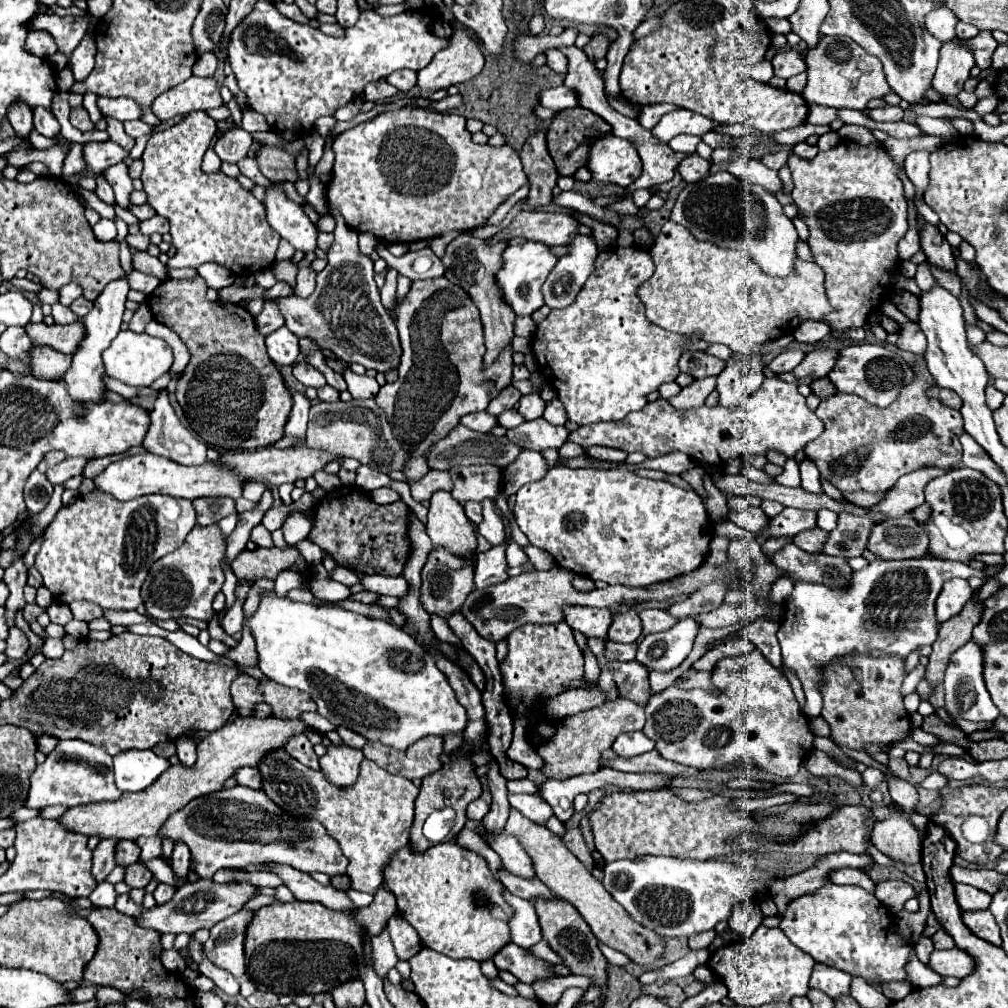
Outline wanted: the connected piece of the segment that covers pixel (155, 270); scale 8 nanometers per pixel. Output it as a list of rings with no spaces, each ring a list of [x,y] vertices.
[[[141,251],[133,253],[131,263],[133,263],[133,269],[137,269],[141,273],[151,273],[151,275],[155,275],[161,281],[167,279],[167,275],[165,275],[167,267],[157,257],[151,257],[149,253],[141,253]]]

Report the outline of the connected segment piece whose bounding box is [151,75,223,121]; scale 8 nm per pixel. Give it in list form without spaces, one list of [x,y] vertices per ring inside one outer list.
[[[189,77],[177,87],[161,93],[151,109],[159,117],[159,121],[169,121],[175,115],[191,113],[195,109],[211,109],[221,107],[223,99],[219,95],[217,81],[213,77]]]

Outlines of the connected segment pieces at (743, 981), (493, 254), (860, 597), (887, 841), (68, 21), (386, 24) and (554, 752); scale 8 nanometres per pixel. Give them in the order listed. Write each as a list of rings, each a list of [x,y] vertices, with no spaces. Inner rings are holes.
[[[759,927],[755,935],[741,943],[731,943],[717,949],[707,967],[725,983],[727,997],[739,1005],[765,1005],[773,1001],[791,1001],[797,995],[807,995],[809,977],[815,961],[797,949],[781,929]]]
[[[459,235],[457,239],[453,239],[447,249],[445,255],[441,257],[443,265],[445,265],[445,277],[463,287],[475,301],[477,309],[481,311],[481,323],[483,323],[483,333],[485,333],[485,365],[491,365],[499,353],[503,351],[505,345],[511,343],[513,339],[513,319],[515,313],[513,309],[503,301],[503,295],[499,293],[499,285],[495,285],[495,273],[501,269],[501,257],[503,251],[507,247],[507,241],[501,241],[499,245],[487,245],[485,239],[477,239],[477,237],[469,237],[469,235]]]
[[[877,559],[863,567],[861,571],[853,571],[851,579],[845,587],[831,589],[823,583],[805,583],[795,581],[795,589],[783,605],[783,619],[781,627],[777,631],[777,639],[781,643],[783,651],[783,665],[789,667],[797,679],[803,685],[805,699],[807,699],[807,713],[819,715],[821,713],[821,683],[823,679],[823,667],[833,665],[835,661],[841,661],[843,657],[857,655],[857,653],[869,653],[871,657],[907,657],[909,653],[933,645],[939,633],[939,621],[935,621],[935,599],[939,597],[939,591],[943,583],[951,577],[963,577],[969,579],[971,575],[985,577],[983,571],[975,571],[961,561],[943,561],[943,559],[903,559],[903,561],[883,561]]]
[[[889,807],[889,817],[875,825],[871,841],[883,855],[895,861],[901,861],[907,865],[921,863],[919,831],[895,807]]]
[[[37,13],[35,21],[31,21],[31,31],[47,31],[51,37],[55,37],[55,43],[59,51],[67,57],[75,51],[75,47],[81,43],[83,35],[91,31],[91,27],[97,23],[95,17],[59,17],[49,13]]]
[[[257,1],[253,11],[243,17],[239,27],[233,29],[227,45],[227,61],[237,77],[241,91],[247,95],[247,103],[253,111],[265,115],[273,131],[303,133],[313,129],[315,119],[321,115],[333,115],[339,107],[357,99],[365,85],[379,81],[397,69],[421,71],[433,55],[447,47],[447,39],[439,39],[431,33],[431,23],[437,19],[435,11],[405,11],[395,17],[383,17],[375,11],[363,11],[345,37],[329,37],[311,25],[295,23],[283,17],[271,1]]]
[[[617,699],[613,703],[607,703],[607,705],[601,705],[601,707],[593,707],[589,711],[583,711],[583,713],[577,713],[569,719],[561,719],[561,721],[553,721],[555,725],[555,735],[547,741],[547,743],[541,743],[537,745],[537,753],[543,757],[545,761],[545,767],[541,769],[549,779],[569,779],[573,775],[581,775],[581,773],[597,773],[601,763],[599,763],[599,757],[613,745],[613,741],[621,735],[621,733],[627,733],[627,731],[641,731],[643,725],[645,725],[645,709],[631,703],[629,699]]]

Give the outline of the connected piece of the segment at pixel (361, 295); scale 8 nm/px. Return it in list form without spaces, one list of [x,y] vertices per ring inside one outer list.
[[[329,205],[329,215],[335,219],[335,241],[329,247],[327,255],[347,255],[347,273],[337,273],[337,263],[329,263],[325,267],[325,271],[321,275],[317,275],[317,287],[311,293],[311,297],[297,297],[297,295],[289,295],[289,297],[281,297],[275,299],[279,305],[281,315],[285,317],[285,327],[295,333],[297,337],[307,337],[311,339],[315,345],[319,345],[319,349],[329,349],[333,351],[341,361],[345,363],[359,363],[365,369],[373,369],[377,373],[387,373],[391,369],[397,369],[399,365],[399,357],[401,357],[401,345],[399,345],[399,335],[397,335],[397,327],[393,317],[387,313],[387,309],[381,305],[379,301],[379,289],[373,281],[373,261],[363,255],[359,251],[357,245],[357,231],[349,229],[341,217],[341,213],[337,209],[331,209]]]

